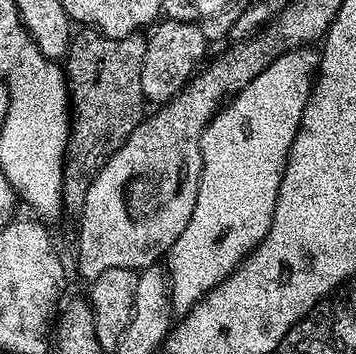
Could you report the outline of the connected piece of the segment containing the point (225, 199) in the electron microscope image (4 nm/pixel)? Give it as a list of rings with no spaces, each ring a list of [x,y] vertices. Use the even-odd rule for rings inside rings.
[[[305,46],[284,52],[271,60],[258,78],[231,97],[206,126],[202,134],[202,178],[198,186],[198,202],[194,202],[194,214],[190,214],[186,230],[178,234],[166,253],[168,287],[172,294],[172,307],[177,313],[190,311],[266,238],[274,218],[274,206],[278,202],[278,190],[282,186],[288,155],[304,117],[319,67],[320,52],[315,47]]]

